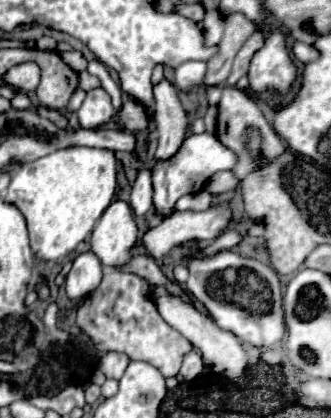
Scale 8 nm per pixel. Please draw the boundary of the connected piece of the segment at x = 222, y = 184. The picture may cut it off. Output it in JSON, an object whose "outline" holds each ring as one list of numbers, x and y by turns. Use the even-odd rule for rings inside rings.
{"outline":[[222,171,214,175,214,181,208,185,206,191,212,195,222,195,222,193,234,191,236,187,238,187,238,179,230,171]]}

